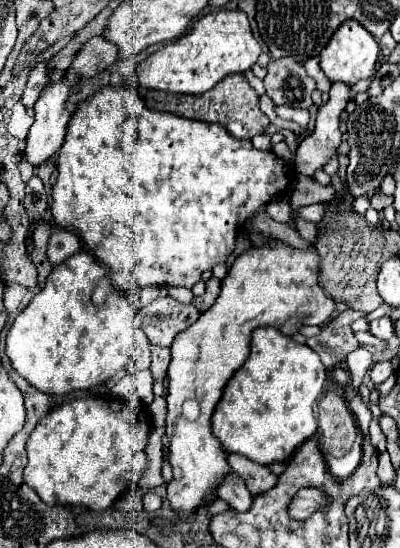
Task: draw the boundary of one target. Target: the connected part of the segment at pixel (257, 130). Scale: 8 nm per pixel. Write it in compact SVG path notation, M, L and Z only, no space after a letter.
M230 75L230 77L222 79L222 83L218 83L218 87L214 87L202 95L178 95L178 93L164 93L164 91L152 89L152 91L144 93L144 103L148 109L154 109L154 111L168 111L168 113L196 119L196 121L220 123L224 127L238 121L248 129L248 137L264 133L264 129L270 123L268 117L258 109L258 93L248 85L244 75Z

